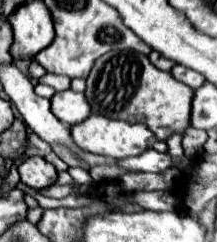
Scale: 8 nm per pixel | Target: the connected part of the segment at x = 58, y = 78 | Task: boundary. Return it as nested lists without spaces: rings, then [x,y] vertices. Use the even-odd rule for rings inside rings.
[[[46,73],[40,83],[44,85],[50,85],[54,87],[56,91],[64,91],[64,89],[70,89],[70,79],[68,77],[62,77],[62,75],[52,75],[52,73]]]

